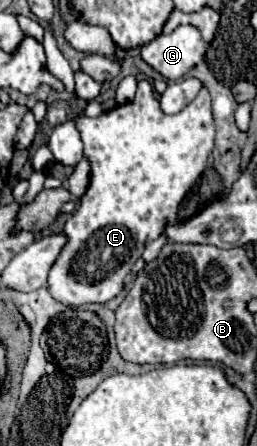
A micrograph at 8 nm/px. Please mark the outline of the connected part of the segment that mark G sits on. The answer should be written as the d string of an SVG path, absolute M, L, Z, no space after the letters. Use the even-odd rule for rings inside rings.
M182 25L170 35L158 35L140 49L140 57L168 81L182 79L194 65L204 61L204 55L206 45L192 25Z

